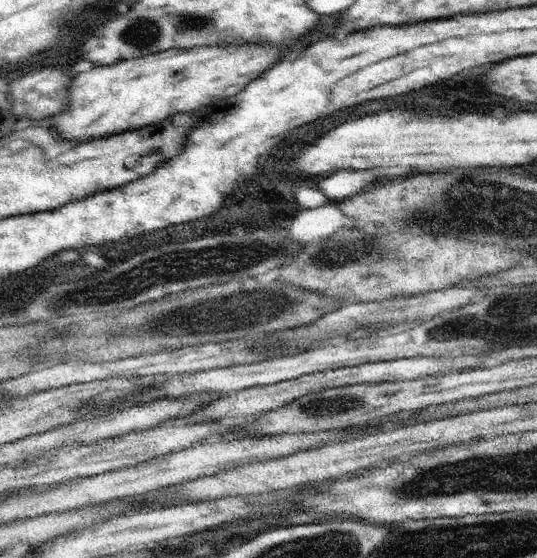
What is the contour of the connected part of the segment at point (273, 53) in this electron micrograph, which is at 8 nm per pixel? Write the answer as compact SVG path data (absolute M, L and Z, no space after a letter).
M246 44L230 48L166 50L146 58L92 68L78 74L68 86L68 110L48 118L46 124L50 124L50 130L54 132L58 126L58 138L80 142L144 128L174 114L196 112L220 98L232 98L250 82L264 76L278 58L280 50L276 46Z

